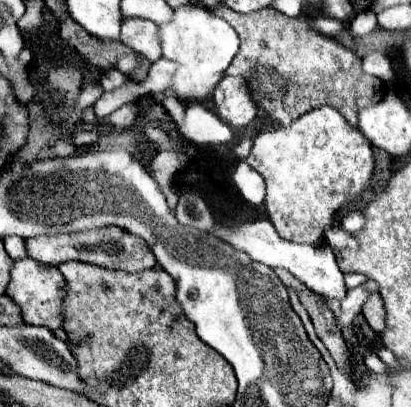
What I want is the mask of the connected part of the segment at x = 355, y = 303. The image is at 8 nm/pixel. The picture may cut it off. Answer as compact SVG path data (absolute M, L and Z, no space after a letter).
M359 285L355 289L347 291L347 297L341 301L341 317L337 317L337 327L353 327L353 319L355 315L361 311L363 303L367 301L371 293L365 289L365 285Z

